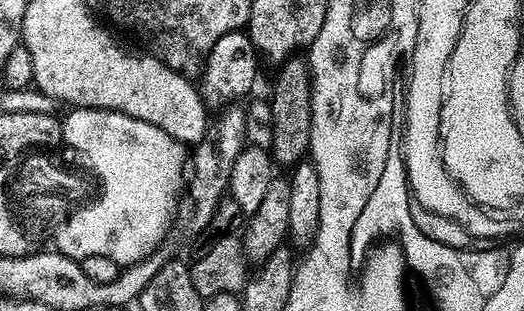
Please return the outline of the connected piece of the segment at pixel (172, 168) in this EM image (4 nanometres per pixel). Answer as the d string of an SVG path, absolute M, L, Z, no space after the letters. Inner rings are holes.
M74 107L63 116L64 143L74 150L81 151L88 163L100 174L100 183L104 192L100 195L100 204L96 211L77 209L68 216L61 230L54 236L55 250L61 255L77 261L86 257L110 257L120 268L133 267L144 259L153 258L156 250L164 243L168 230L172 227L172 218L176 215L176 206L180 203L180 194L184 191L184 162L190 155L185 144L178 142L170 133L138 121L129 115L117 111L100 111L96 107Z

